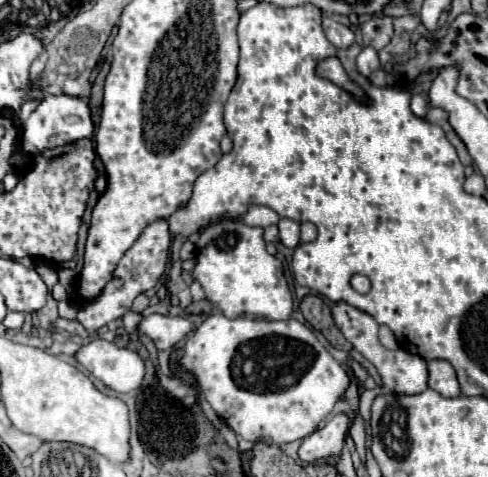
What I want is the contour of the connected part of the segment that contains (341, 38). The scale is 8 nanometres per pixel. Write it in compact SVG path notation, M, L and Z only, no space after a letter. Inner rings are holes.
M323 17L323 31L337 49L345 49L355 43L355 33L349 27L333 21L331 17Z

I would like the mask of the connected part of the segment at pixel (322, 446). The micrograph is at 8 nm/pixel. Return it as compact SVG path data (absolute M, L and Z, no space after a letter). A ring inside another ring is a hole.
M335 415L323 429L319 429L303 439L303 443L299 447L299 459L317 461L321 457L339 455L341 447L343 447L345 431L347 431L347 417Z

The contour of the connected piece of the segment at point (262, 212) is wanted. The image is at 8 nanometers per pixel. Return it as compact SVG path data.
M251 205L247 209L247 213L243 215L243 221L251 227L269 227L269 225L275 225L279 221L279 215L271 207Z

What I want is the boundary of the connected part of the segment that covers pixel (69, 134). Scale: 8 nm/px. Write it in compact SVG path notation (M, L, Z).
M47 95L43 101L39 101L35 111L29 115L29 119L21 123L21 129L23 129L21 149L25 153L37 155L43 149L55 149L55 147L69 145L85 137L91 139L95 125L93 125L91 107L87 101L79 97L71 97L71 95Z

